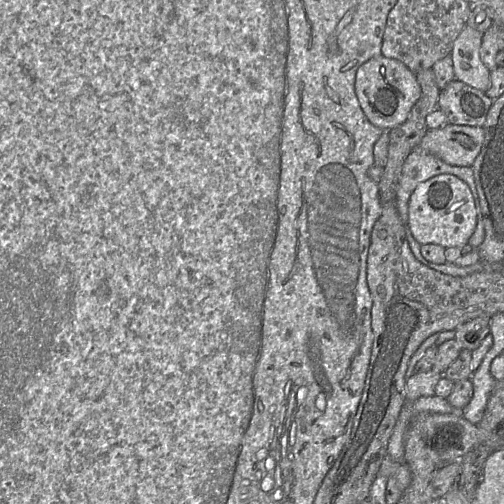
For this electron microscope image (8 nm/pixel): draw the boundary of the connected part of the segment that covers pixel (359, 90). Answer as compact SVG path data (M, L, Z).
M382 55L362 64L355 77L355 93L368 120L376 127L390 131L408 118L421 95L416 74L400 61Z

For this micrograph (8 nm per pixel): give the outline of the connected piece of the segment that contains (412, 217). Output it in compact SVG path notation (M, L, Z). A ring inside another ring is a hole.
M441 174L420 183L409 202L409 227L421 244L438 244L444 248L463 247L477 225L474 199L469 186L452 174Z

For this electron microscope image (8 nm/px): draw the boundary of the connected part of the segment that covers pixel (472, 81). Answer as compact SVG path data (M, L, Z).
M465 26L454 42L451 58L455 80L486 92L490 87L490 72L480 59L482 33Z

